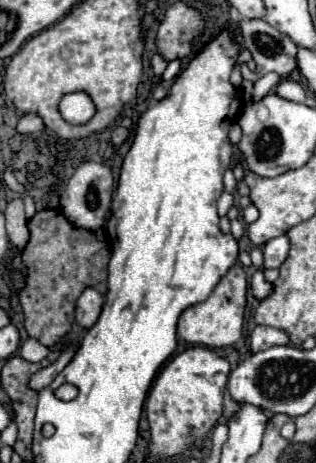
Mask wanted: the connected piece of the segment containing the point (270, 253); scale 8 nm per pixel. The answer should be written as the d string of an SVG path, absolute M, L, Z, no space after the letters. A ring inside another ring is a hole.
M285 234L269 240L263 246L265 252L265 268L279 268L285 262L285 256L289 252L289 238Z

